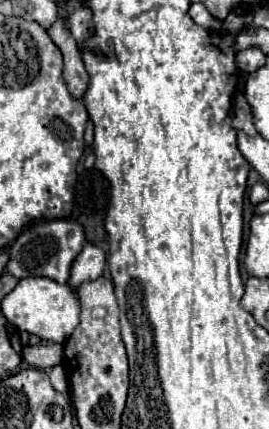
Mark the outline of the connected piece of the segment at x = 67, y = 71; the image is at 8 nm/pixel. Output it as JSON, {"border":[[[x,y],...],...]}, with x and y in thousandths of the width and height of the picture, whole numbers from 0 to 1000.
{"border":[[[212,49],[182,68],[182,86],[197,91],[197,100],[219,110],[227,128],[234,128],[234,189],[249,193],[264,226],[301,235],[323,212],[323,198],[331,198],[331,175],[309,156],[294,110],[286,110],[271,82],[257,77],[257,68],[234,58],[234,49]]]}

